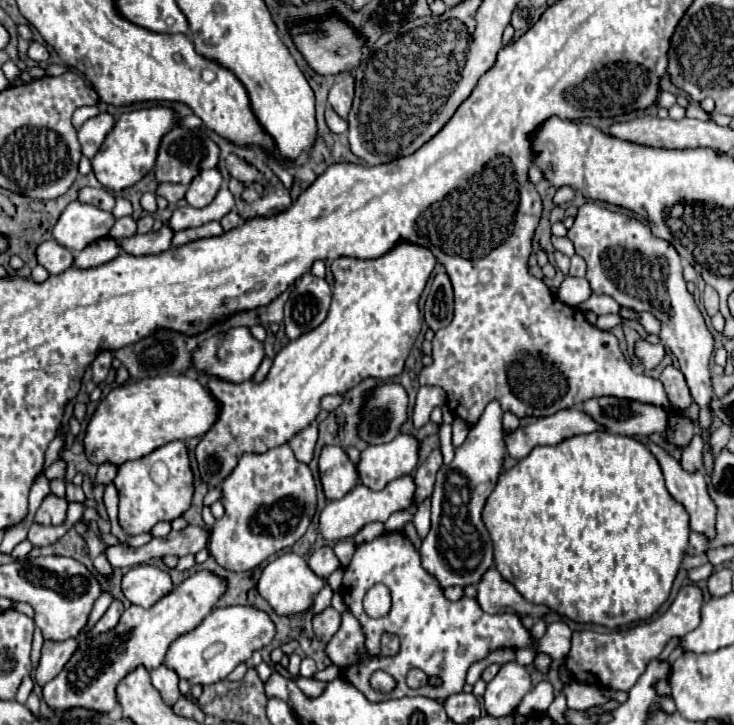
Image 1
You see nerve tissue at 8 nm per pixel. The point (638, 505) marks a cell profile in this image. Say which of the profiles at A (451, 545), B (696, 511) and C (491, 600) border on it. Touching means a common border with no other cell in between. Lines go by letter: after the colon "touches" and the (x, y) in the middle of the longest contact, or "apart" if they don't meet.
A: touches (484, 522)
B: touches (668, 489)
C: touches (518, 590)

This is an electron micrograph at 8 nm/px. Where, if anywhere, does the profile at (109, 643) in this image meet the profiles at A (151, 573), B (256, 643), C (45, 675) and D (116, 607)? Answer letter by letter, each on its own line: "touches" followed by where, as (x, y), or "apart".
A: touches (155, 602)
B: touches (187, 632)
C: touches (64, 665)
D: touches (107, 630)

